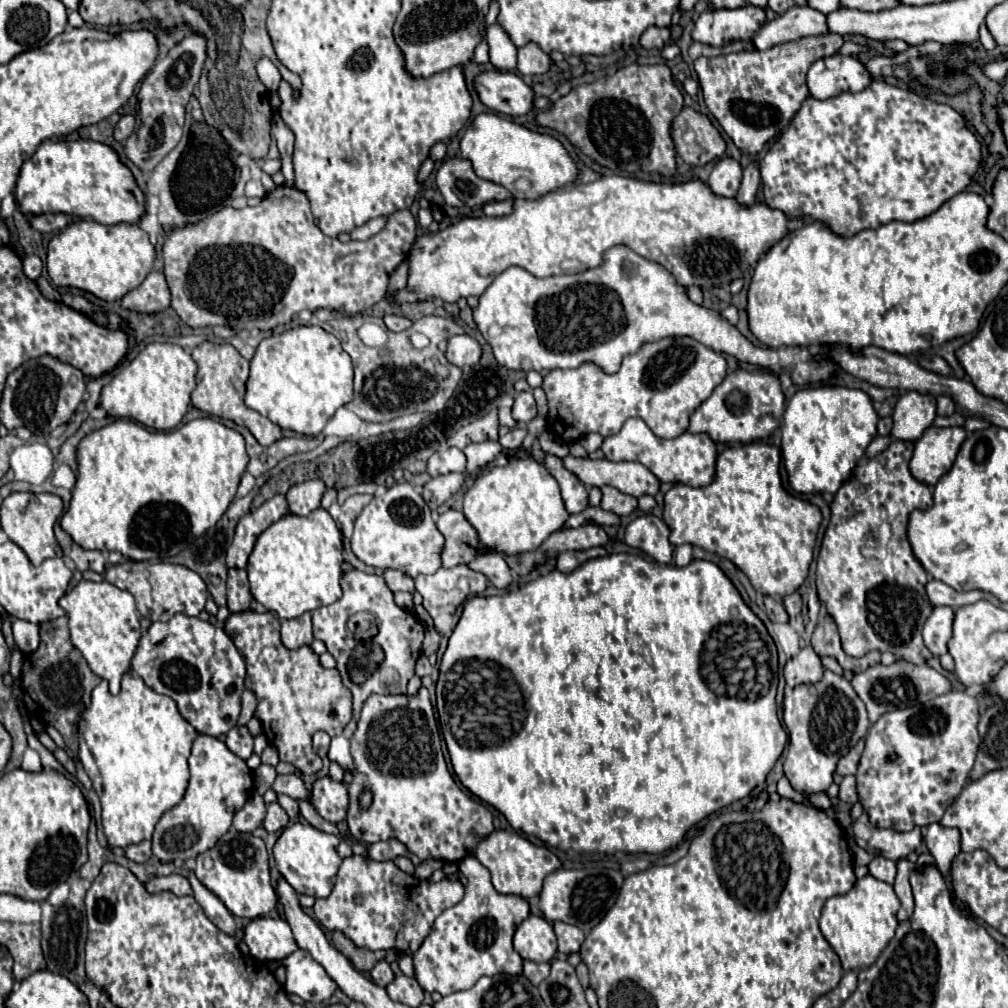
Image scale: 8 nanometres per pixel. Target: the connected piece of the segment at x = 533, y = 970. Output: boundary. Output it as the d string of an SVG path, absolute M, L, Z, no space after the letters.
M526 960L524 962L524 976L532 982L532 984L540 984L544 978L548 978L548 972L550 972L550 964L544 962L544 964L536 964L536 962L530 962Z

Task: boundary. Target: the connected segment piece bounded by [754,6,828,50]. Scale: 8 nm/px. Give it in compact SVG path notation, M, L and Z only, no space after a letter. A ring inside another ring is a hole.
M808 6L790 8L788 12L784 12L776 20L766 22L760 28L754 40L754 46L758 50L766 50L778 44L796 42L804 36L822 36L822 34L828 34L826 14L816 12L814 8L808 8Z

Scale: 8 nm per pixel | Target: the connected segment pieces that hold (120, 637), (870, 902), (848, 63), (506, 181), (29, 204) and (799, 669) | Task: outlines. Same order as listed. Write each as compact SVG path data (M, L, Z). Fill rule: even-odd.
M80 580L70 592L60 598L60 606L68 616L70 640L88 660L92 672L110 682L110 692L120 692L120 678L130 670L130 660L140 640L140 618L134 596L114 584Z
M870 874L856 880L848 894L826 900L820 916L820 930L838 954L844 970L858 970L876 962L880 952L894 938L894 930L899 924L896 916L899 908L900 900L896 898L894 888Z
M832 54L812 62L806 84L812 96L826 100L842 92L860 92L872 82L864 64L852 56Z
M492 112L478 114L470 122L470 128L466 128L460 140L460 154L472 162L480 178L504 186L517 199L538 200L540 196L574 184L578 178L578 166L562 142Z
M44 140L38 146L36 154L30 160L26 160L24 166L22 166L22 170L20 170L20 178L18 178L18 184L16 184L16 202L18 202L20 210L22 210L22 214L26 214L26 216L32 216L32 214L48 214L48 212L64 212L64 214L70 214L70 216L74 214L74 216L80 216L80 218L88 218L90 216L92 220L96 220L100 224L120 224L120 222L140 224L140 220L146 214L146 198L144 198L144 192L138 188L138 184L136 184L132 172L128 170L128 166L120 162L120 158L118 158L118 154L116 154L114 148L110 148L110 146L102 144L102 142L94 142L94 140L74 140L70 144L66 140L56 140L56 142L54 140Z
M808 646L798 652L798 656L790 658L784 668L784 678L790 688L800 684L814 684L824 674L824 666L820 656Z

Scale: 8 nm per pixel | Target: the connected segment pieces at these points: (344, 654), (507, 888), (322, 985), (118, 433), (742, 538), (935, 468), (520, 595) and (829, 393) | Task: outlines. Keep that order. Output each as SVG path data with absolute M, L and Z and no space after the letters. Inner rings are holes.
M350 570L342 576L340 584L342 584L342 598L330 606L316 608L312 612L312 622L314 622L314 638L322 640L328 652L336 658L336 668L344 678L344 686L352 694L352 720L344 728L342 736L332 738L328 758L354 774L356 766L350 756L350 736L356 730L362 704L370 694L406 694L406 684L414 676L414 664L420 658L424 626L416 620L414 614L396 606L392 592L388 590L382 576ZM356 612L370 612L376 616L376 622L380 624L380 632L368 642L358 642L346 626L348 618L354 616ZM374 648L380 650L378 656L374 656Z
M494 830L486 838L482 838L476 844L474 856L482 866L486 866L490 870L492 884L500 894L516 894L522 898L538 896L542 890L544 878L562 866L560 860L556 858L556 854L552 854L548 848L536 846L530 840L526 840L524 836L520 836L516 832L506 832L506 830Z
M300 948L280 962L268 962L268 966L270 970L282 966L286 970L286 990L298 994L306 1002L324 1002L336 990L336 982L326 974L326 970Z
M196 418L170 432L150 432L132 420L116 420L80 442L78 480L60 526L86 550L118 550L130 560L164 562L222 518L236 496L246 466L248 454L242 434L214 418Z
M764 442L738 444L726 448L716 462L716 480L704 488L684 484L672 486L664 496L664 522L670 528L670 544L692 544L732 560L764 596L788 596L796 592L808 576L816 534L822 522L820 508L808 500L788 494L780 478L780 450Z
M930 426L920 440L914 442L910 472L916 480L934 486L940 476L952 468L954 458L966 438L962 428L936 428Z
M609 554L588 560L570 574L552 570L546 576L528 582L518 592L488 598L472 596L464 604L460 622L442 656L436 698L440 728L456 776L474 796L500 810L514 830L540 838L546 846L560 850L660 854L677 847L694 824L732 802L746 798L766 780L788 742L788 734L778 720L774 702L777 687L778 652L774 640L762 620L742 600L730 578L714 562L692 560L688 566L676 568L634 554ZM710 638L714 638L710 648L732 652L732 674L726 672L728 662L724 662L724 668L716 668L716 678L722 678L724 684L722 694L712 690L702 676L702 650Z
M814 386L814 388L798 390L786 404L782 416L780 450L782 450L790 486L800 494L814 494L814 492L836 494L836 490L844 484L844 480L850 478L854 466L864 456L868 444L876 438L876 422L878 422L878 414L872 406L872 400L862 390L846 388L846 386Z

